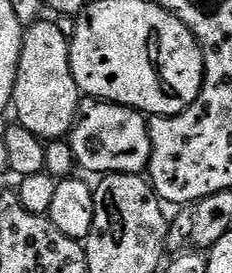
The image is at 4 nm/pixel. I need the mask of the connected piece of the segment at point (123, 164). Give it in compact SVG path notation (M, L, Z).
M83 97L78 103L78 116L74 119L68 141L75 163L90 174L142 174L150 165L150 123L147 115L130 106Z

